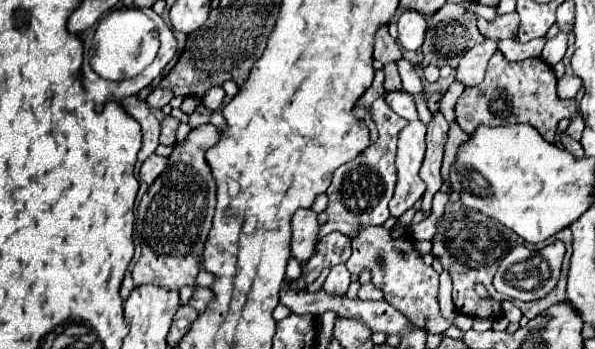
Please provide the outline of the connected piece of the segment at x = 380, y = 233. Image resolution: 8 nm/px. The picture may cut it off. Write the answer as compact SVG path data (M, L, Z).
M367 227L359 231L357 239L353 239L353 255L347 259L347 269L351 274L360 274L364 270L371 271L375 287L385 293L385 301L391 303L399 313L403 313L415 327L431 327L431 333L445 333L451 325L461 331L472 328L474 318L462 314L462 319L449 323L439 313L437 289L439 289L439 273L433 267L427 267L419 253L413 249L413 241L409 235L401 239L393 239L389 229L385 227Z

